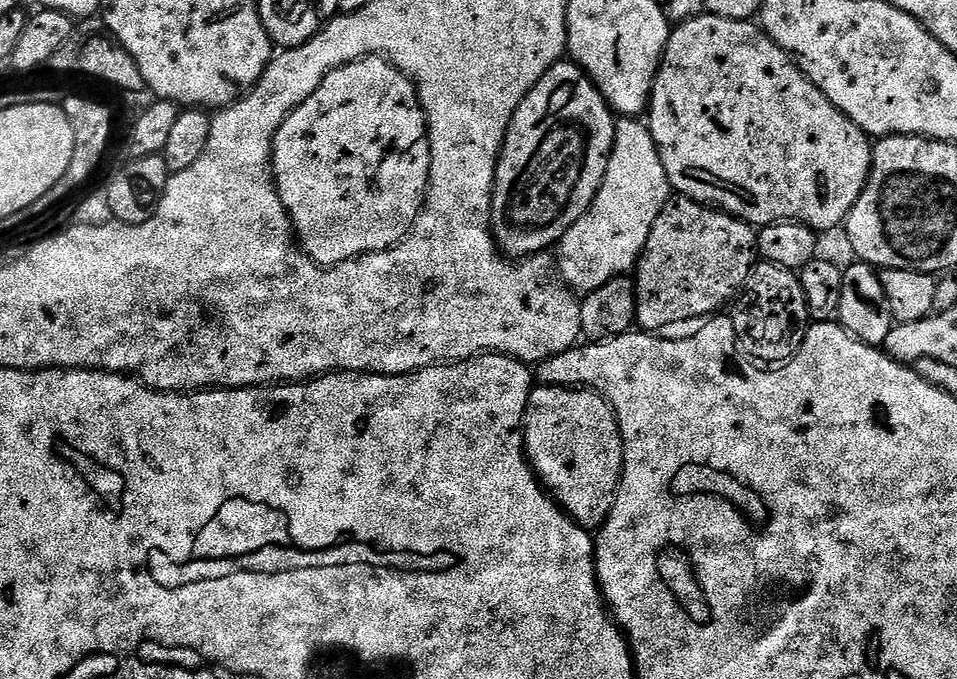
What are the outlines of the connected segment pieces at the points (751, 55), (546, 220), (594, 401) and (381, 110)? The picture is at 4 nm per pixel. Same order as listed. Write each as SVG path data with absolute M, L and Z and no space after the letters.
M711 14L693 15L689 19L682 21L677 28L675 25L668 33L668 45L660 62L660 69L652 87L650 107L646 113L646 123L662 158L669 185L679 195L723 210L738 220L747 220L753 226L795 222L820 234L838 227L839 224L841 227L868 184L868 175L872 172L873 141L857 124L850 122L850 118L846 118L842 110L832 105L830 98L826 98L826 94L822 94L822 90L818 90L818 86L810 82L810 78L797 66L796 61L766 35L759 23L752 20L731 20Z
M561 62L553 66L533 86L530 94L526 94L526 98L522 98L522 102L518 106L518 110L514 114L514 118L504 135L504 144L500 148L500 157L496 163L496 181L492 187L492 237L496 239L496 247L505 256L509 258L523 258L547 253L551 249L548 247L551 244L552 247L559 245L560 240L566 234L566 230L570 230L570 226L574 226L574 222L578 222L578 218L582 218L582 214L586 214L586 210L592 205L598 190L602 186L604 175L606 174L606 166L612 157L612 147L616 137L616 122L617 117L612 109L609 108L608 101L605 100L604 95L598 91L595 82L575 62Z
M540 384L528 395L523 429L525 456L552 498L583 528L602 528L624 471L624 440L609 401L591 389Z
M365 56L362 60L355 60L344 64L340 68L333 68L323 73L317 83L314 94L306 98L282 122L278 134L272 143L272 179L276 181L282 204L292 220L292 231L308 257L319 264L321 268L332 268L355 256L365 256L371 252L384 252L400 243L416 225L417 218L424 208L424 200L428 196L430 182L430 142L428 141L428 119L424 117L424 108L420 104L420 95L416 86L392 63L382 56Z

